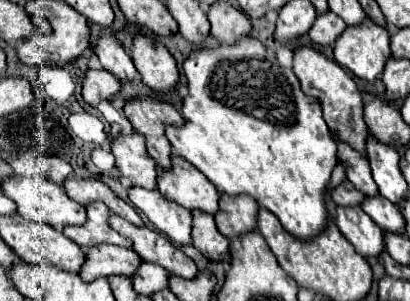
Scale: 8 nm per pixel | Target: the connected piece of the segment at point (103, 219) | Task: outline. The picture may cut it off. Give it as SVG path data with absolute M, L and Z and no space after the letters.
M89 202L85 210L89 214L89 222L85 222L85 226L65 226L63 228L63 234L71 238L77 246L81 246L81 250L87 250L97 244L117 244L123 248L131 248L129 238L117 234L107 224L107 218L111 212L103 202Z

